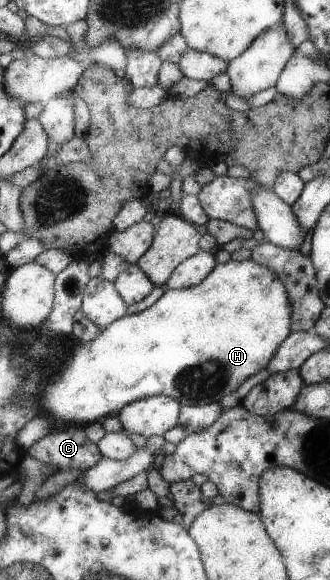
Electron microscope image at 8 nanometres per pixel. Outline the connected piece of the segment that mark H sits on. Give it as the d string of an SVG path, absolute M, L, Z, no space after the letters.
M246 259L242 262L227 260L217 264L215 269L199 285L183 289L167 290L161 299L158 299L151 307L136 314L127 314L117 321L109 324L103 331L89 343L77 343L68 351L68 357L62 360L56 373L53 383L49 383L42 390L40 404L44 416L48 417L59 427L69 427L71 425L83 425L95 423L97 420L103 421L109 415L118 413L129 403L150 398L153 396L166 395L176 399L182 406L201 406L219 402L223 397L235 393L251 375L267 369L271 359L276 355L281 343L292 333L293 309L291 300L288 298L288 291L281 279L272 273L269 266L265 267L262 263L257 263L254 259Z

